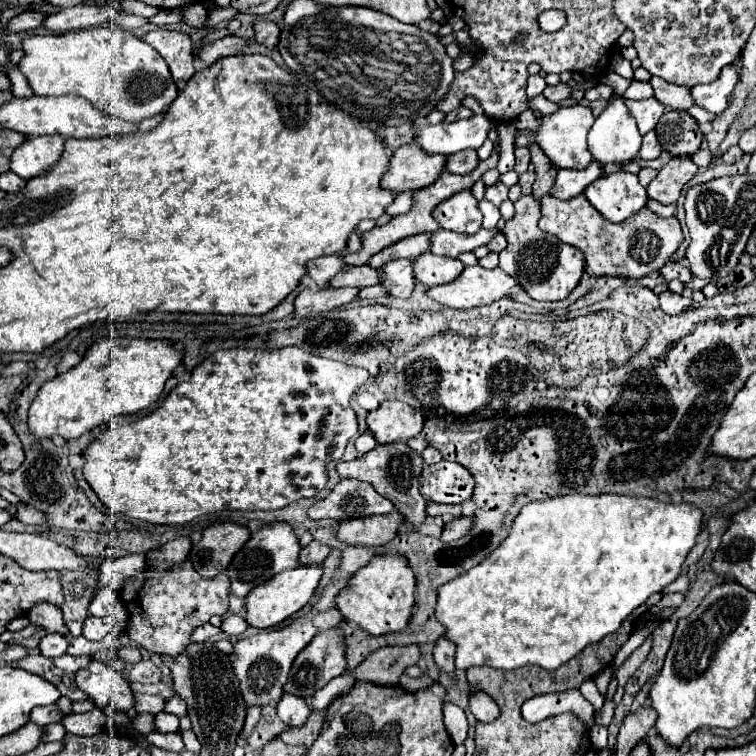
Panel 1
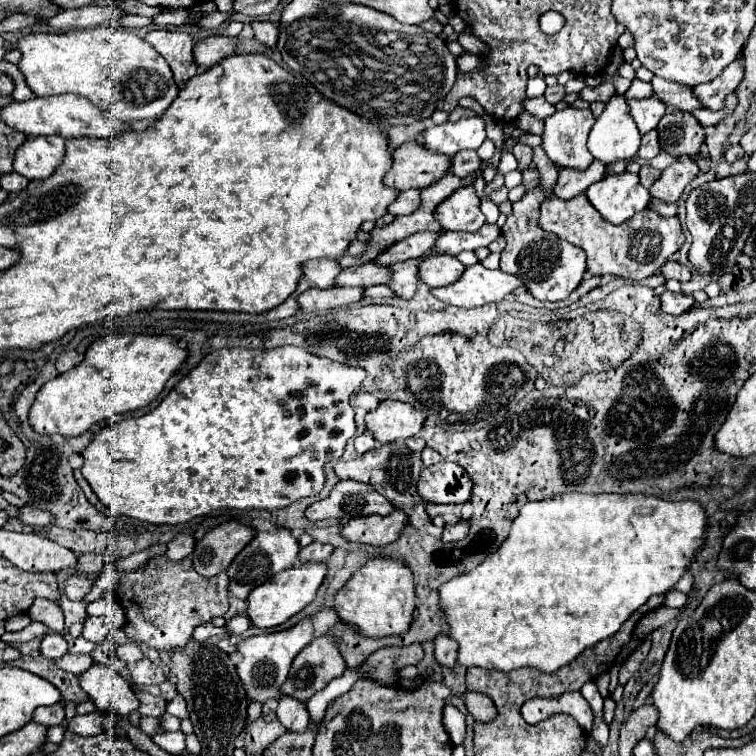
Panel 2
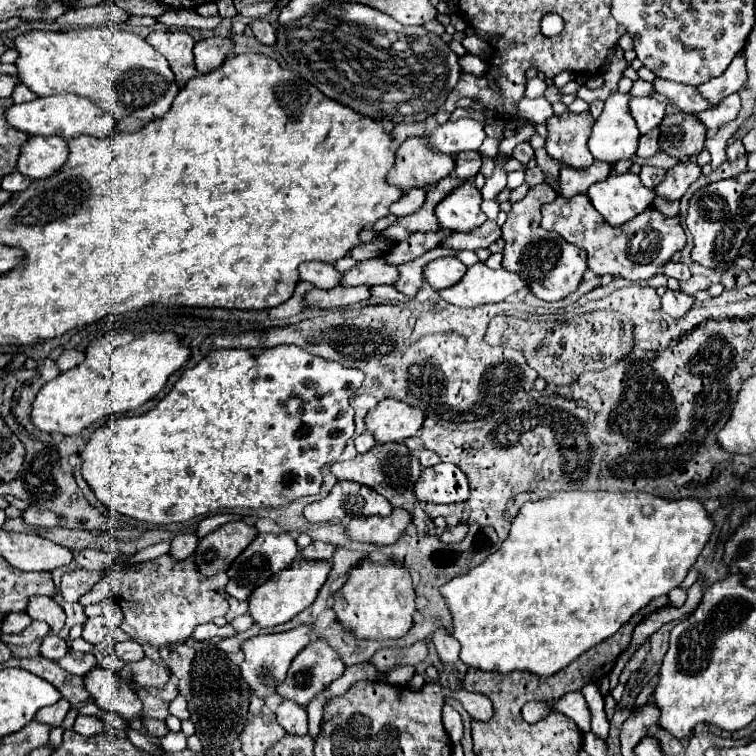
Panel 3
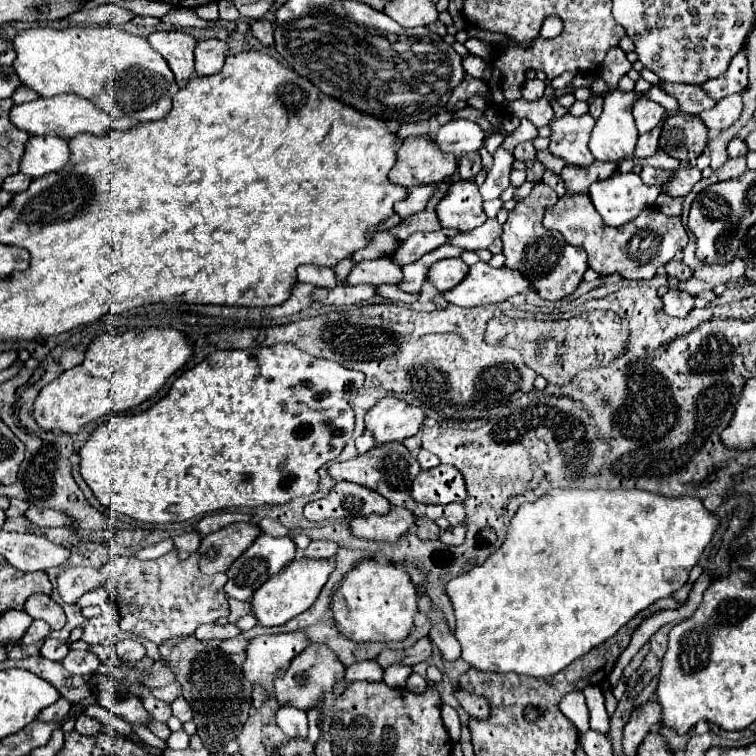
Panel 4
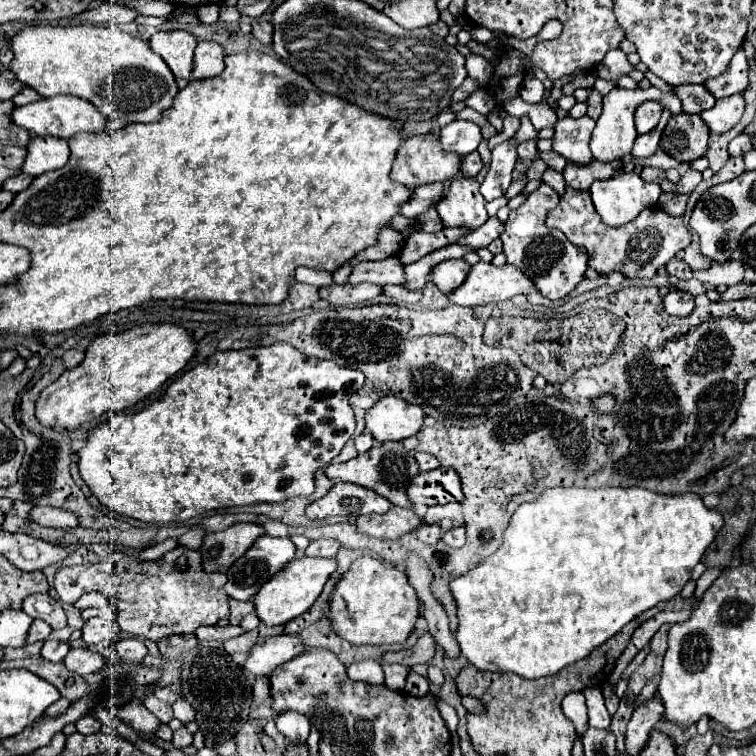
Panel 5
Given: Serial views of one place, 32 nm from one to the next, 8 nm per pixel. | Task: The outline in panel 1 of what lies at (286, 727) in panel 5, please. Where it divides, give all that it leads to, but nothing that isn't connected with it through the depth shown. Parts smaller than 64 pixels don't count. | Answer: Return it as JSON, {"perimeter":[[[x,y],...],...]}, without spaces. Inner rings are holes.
{"perimeter":[[[284,692],[282,700],[278,702],[278,716],[288,724],[288,726],[302,726],[310,714],[310,708],[304,698],[294,696],[290,692]]]}

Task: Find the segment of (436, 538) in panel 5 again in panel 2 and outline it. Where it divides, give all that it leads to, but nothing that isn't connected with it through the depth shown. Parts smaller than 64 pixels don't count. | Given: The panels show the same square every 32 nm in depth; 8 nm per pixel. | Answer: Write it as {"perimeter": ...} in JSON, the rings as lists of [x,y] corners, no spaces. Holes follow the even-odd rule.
{"perimeter":[[[402,442],[380,444],[374,450],[362,454],[360,458],[350,460],[350,462],[338,460],[336,466],[334,466],[334,470],[336,470],[336,474],[338,474],[340,480],[350,478],[350,480],[372,484],[378,494],[382,494],[384,498],[388,498],[392,504],[396,504],[398,510],[402,510],[408,516],[408,522],[414,528],[420,528],[420,526],[424,526],[430,520],[428,514],[426,514],[426,508],[424,508],[426,502],[418,496],[418,490],[416,490],[418,478],[420,478],[420,472],[422,472],[422,460],[406,444],[402,444]]]}

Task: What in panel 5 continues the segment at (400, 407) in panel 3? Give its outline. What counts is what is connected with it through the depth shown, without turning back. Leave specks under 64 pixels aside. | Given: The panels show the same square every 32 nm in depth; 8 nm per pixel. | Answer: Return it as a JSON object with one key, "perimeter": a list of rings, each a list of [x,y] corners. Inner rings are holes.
{"perimeter":[[[384,396],[366,412],[366,428],[378,442],[404,440],[420,432],[422,418],[422,408],[396,396]]]}

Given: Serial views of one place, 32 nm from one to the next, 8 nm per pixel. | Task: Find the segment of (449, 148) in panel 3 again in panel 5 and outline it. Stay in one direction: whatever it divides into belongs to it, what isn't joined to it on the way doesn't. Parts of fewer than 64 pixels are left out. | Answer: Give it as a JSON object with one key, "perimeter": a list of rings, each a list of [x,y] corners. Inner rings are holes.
{"perimeter":[[[454,120],[438,132],[440,144],[446,152],[454,152],[458,156],[466,156],[474,152],[482,140],[478,124],[470,120]]]}

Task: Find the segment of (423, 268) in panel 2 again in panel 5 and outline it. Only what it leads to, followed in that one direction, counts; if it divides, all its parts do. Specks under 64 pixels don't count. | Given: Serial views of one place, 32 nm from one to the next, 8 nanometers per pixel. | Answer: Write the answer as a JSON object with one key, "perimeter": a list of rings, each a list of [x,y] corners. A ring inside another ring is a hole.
{"perimeter":[[[446,260],[442,264],[436,264],[430,272],[430,280],[444,292],[452,292],[454,288],[458,288],[464,280],[466,274],[470,272],[470,266],[464,260]]]}

